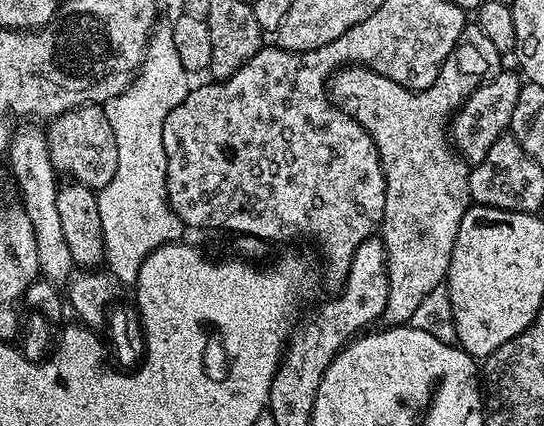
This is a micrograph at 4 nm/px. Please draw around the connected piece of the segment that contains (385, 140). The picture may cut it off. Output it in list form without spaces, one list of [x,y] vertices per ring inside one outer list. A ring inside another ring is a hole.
[[[469,24],[462,31],[454,51],[442,65],[438,79],[425,89],[407,89],[394,79],[386,79],[386,75],[378,75],[372,69],[362,65],[344,67],[331,78],[330,96],[337,109],[349,113],[370,135],[370,139],[378,147],[380,162],[384,168],[386,183],[386,203],[382,222],[382,240],[384,254],[388,260],[388,278],[390,279],[390,299],[386,301],[383,320],[389,326],[411,322],[414,311],[434,291],[434,287],[445,284],[450,255],[454,251],[454,239],[458,235],[458,223],[462,223],[462,215],[466,215],[472,201],[468,175],[470,166],[456,152],[450,140],[450,126],[456,110],[464,104],[467,97],[483,85],[484,82],[501,72],[502,55],[486,39],[479,24]]]

